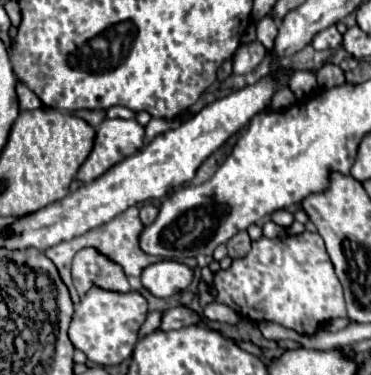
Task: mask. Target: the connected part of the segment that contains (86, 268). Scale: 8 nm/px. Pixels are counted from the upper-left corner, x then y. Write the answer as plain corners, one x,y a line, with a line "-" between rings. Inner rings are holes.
84,247
74,255
72,283
80,297
84,297
86,291
94,285
120,293
130,291
130,283
122,267
118,267
118,263
112,259
106,259
106,255
100,251
94,251
94,247

